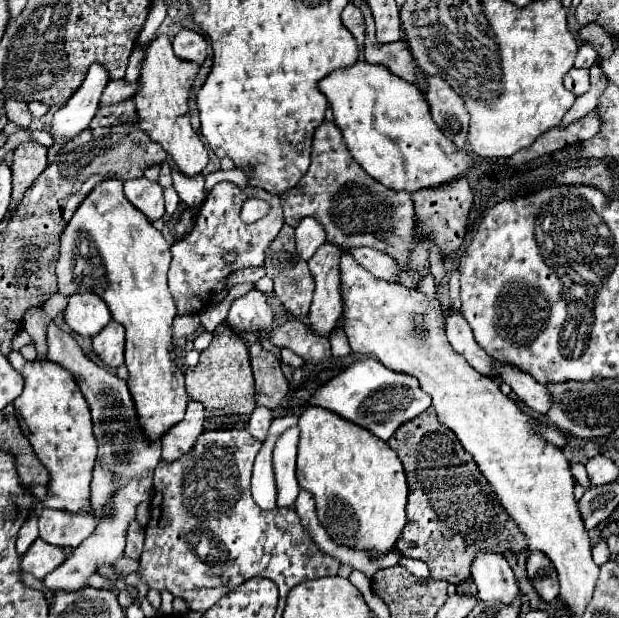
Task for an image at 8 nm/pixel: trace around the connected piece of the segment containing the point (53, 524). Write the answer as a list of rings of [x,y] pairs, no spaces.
[[[37,502],[33,504],[33,512],[39,520],[41,538],[55,546],[59,546],[61,542],[61,546],[65,548],[77,548],[95,530],[95,518],[91,518],[89,514],[41,510]]]

